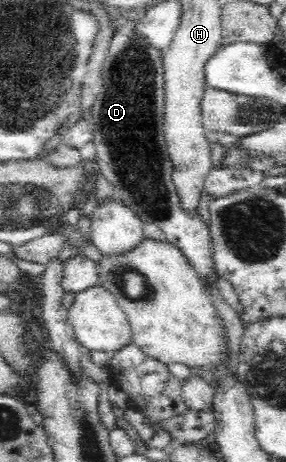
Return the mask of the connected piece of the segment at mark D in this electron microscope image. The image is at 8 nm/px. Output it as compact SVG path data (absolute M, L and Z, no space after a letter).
M121 16L115 21L115 29L109 41L109 51L105 53L105 59L101 63L101 77L103 86L91 107L90 121L93 130L92 142L96 145L96 156L93 168L100 171L113 185L116 195L129 209L132 209L143 224L153 223L157 229L165 233L169 243L175 245L195 269L201 284L206 289L209 285L215 285L219 281L218 271L214 257L213 240L209 225L203 222L201 215L195 208L181 206L181 193L177 192L173 183L173 171L175 164L169 156L167 138L164 130L164 70L162 67L161 50L155 44L149 42L145 34L139 34L139 20Z

